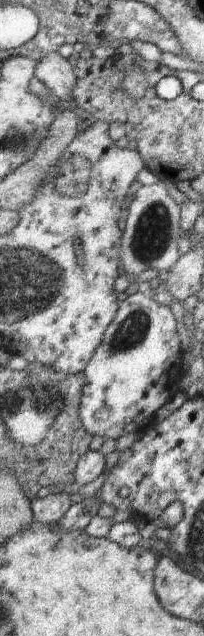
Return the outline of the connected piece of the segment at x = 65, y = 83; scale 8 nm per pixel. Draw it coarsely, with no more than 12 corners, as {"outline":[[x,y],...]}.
{"outline":[[57,52],[36,61],[34,76],[64,104],[72,103],[77,77]]}

